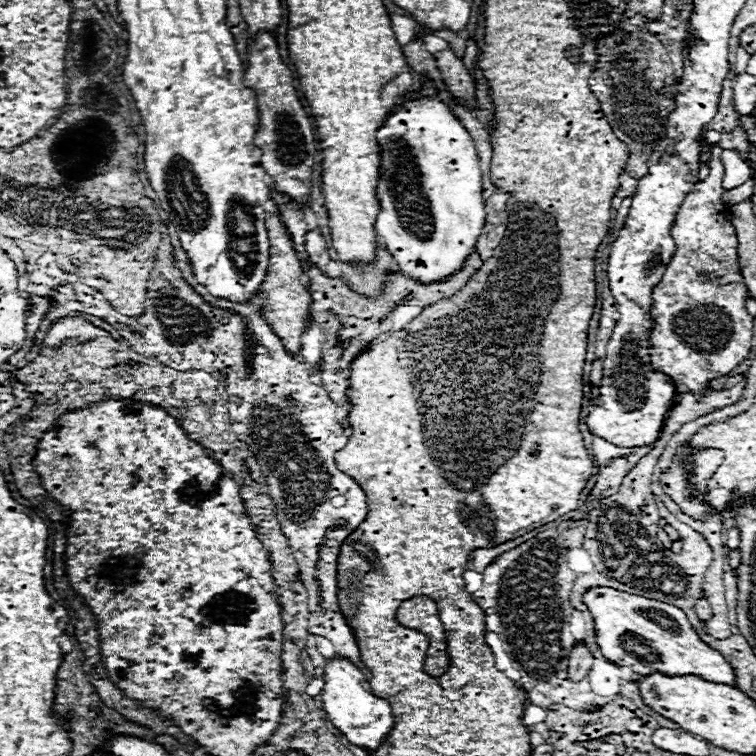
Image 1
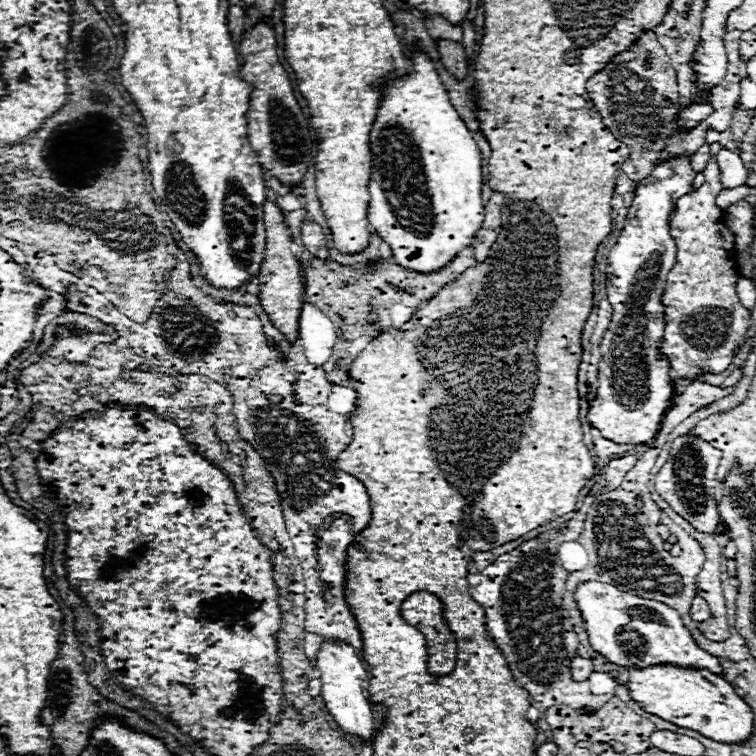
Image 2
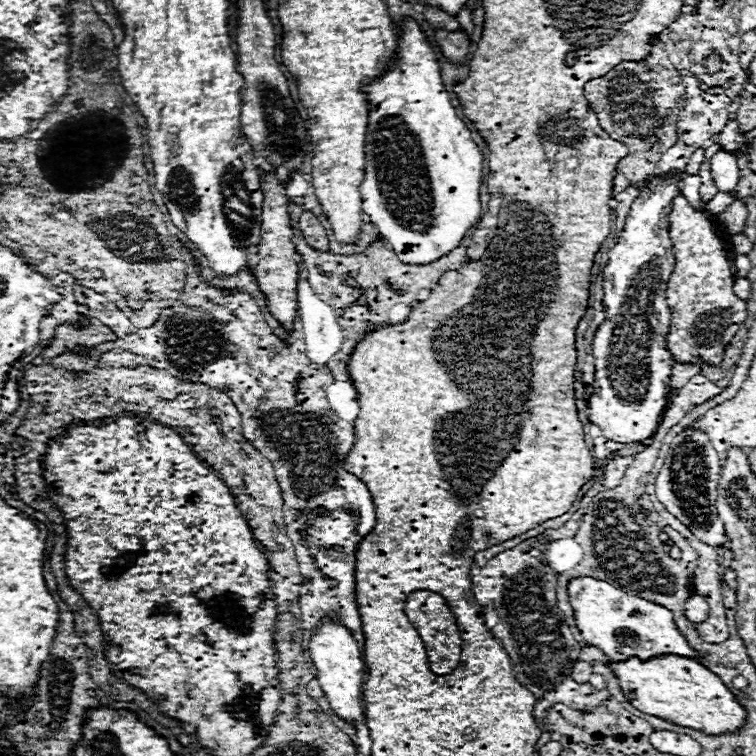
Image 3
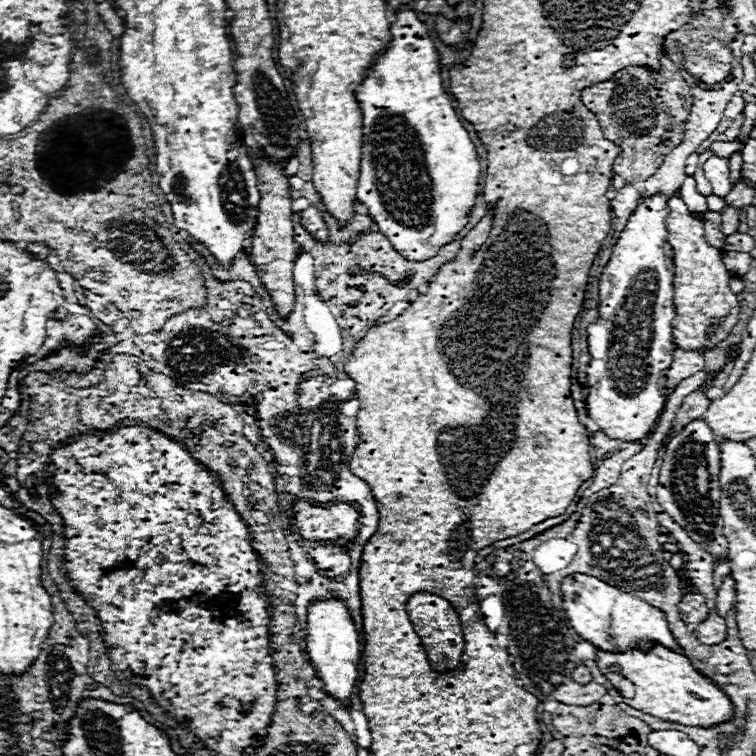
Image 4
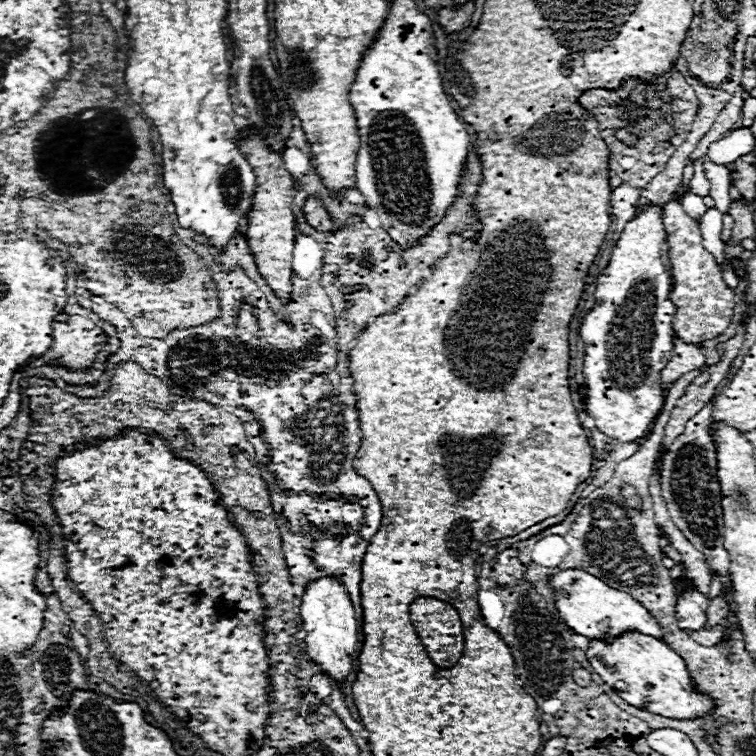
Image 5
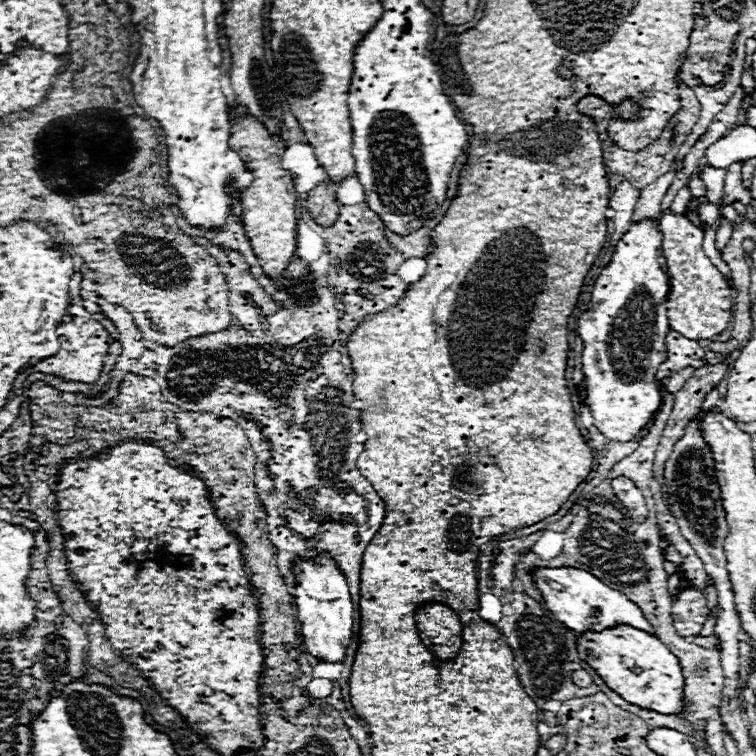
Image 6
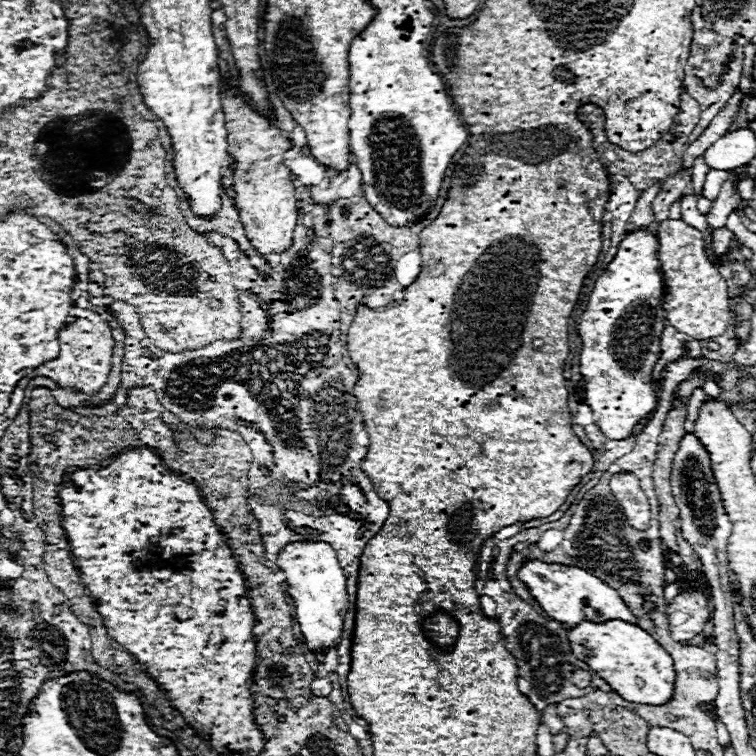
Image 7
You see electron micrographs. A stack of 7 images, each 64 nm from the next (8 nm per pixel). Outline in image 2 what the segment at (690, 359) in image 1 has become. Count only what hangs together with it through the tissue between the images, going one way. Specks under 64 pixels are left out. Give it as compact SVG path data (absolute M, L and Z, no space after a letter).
M710 144L710 162L704 168L704 184L676 202L672 214L672 238L676 240L676 264L666 276L666 286L660 302L664 304L664 336L658 346L660 354L668 358L672 378L696 380L706 372L724 372L736 350L746 342L750 328L750 312L740 304L736 282L736 258L734 258L734 234L722 220L722 212L716 206L716 196L722 190L720 168L716 154L722 146Z

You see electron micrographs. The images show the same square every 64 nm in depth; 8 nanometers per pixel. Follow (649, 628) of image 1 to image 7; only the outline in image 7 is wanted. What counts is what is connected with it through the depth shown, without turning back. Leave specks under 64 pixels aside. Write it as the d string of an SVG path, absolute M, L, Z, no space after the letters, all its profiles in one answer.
M528 560L518 570L520 580L530 588L532 596L540 604L540 608L554 620L574 626L582 620L594 620L594 622L606 622L606 620L630 620L630 624L636 624L636 616L626 606L626 602L620 598L620 594L604 584L594 574L576 568L576 566L564 566L564 564L546 564L540 560Z

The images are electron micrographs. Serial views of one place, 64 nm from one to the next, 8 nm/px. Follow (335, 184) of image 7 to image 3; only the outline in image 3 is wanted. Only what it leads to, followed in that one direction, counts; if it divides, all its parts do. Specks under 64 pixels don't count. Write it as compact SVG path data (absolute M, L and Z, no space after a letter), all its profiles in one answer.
M304 212L300 216L300 230L302 230L306 244L310 244L312 248L318 248L322 252L328 252L328 234L312 212Z

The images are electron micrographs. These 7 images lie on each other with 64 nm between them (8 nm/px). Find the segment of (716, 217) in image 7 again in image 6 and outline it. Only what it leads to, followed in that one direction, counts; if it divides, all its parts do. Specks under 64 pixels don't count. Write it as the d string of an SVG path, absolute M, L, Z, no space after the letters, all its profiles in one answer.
M740 162L740 164L732 164L730 168L728 168L728 176L726 176L726 186L724 186L724 190L726 190L726 202L734 202L734 200L740 200L742 204L750 204L754 198L750 196L750 190L744 186L744 182L742 182L742 164L744 162Z

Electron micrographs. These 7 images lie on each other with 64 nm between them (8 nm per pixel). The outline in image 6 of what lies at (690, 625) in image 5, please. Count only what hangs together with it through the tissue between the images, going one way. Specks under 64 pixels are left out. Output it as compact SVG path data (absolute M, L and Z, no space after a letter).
M684 590L674 596L672 606L672 620L674 628L680 636L694 636L700 634L702 624L708 616L708 602L706 596L698 590Z

